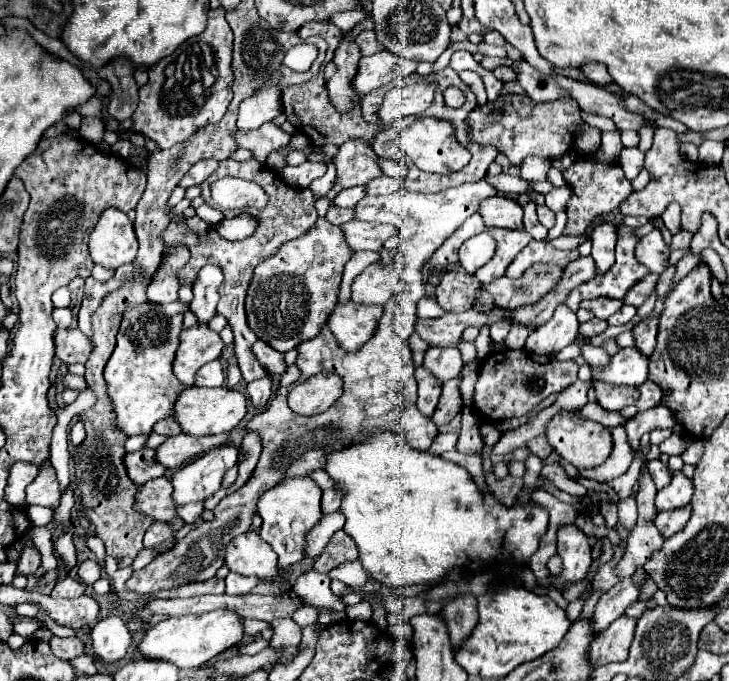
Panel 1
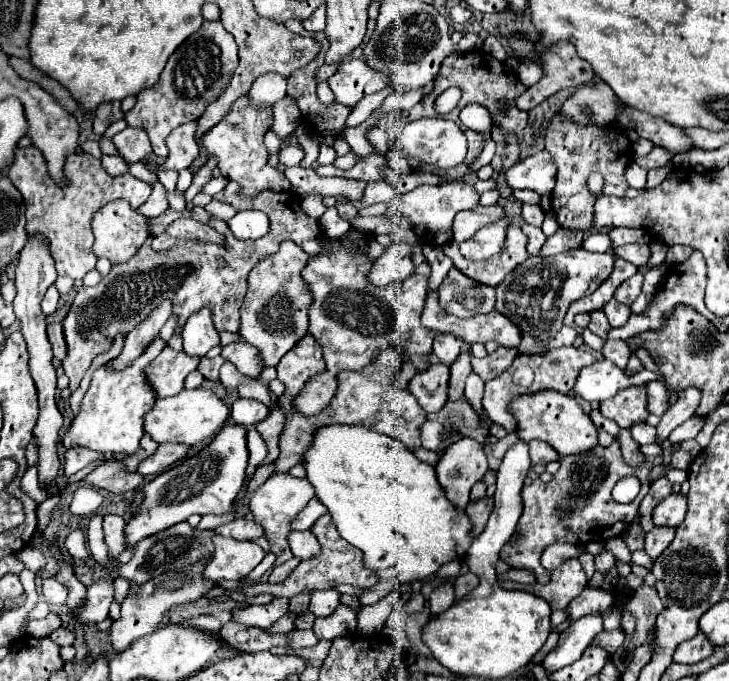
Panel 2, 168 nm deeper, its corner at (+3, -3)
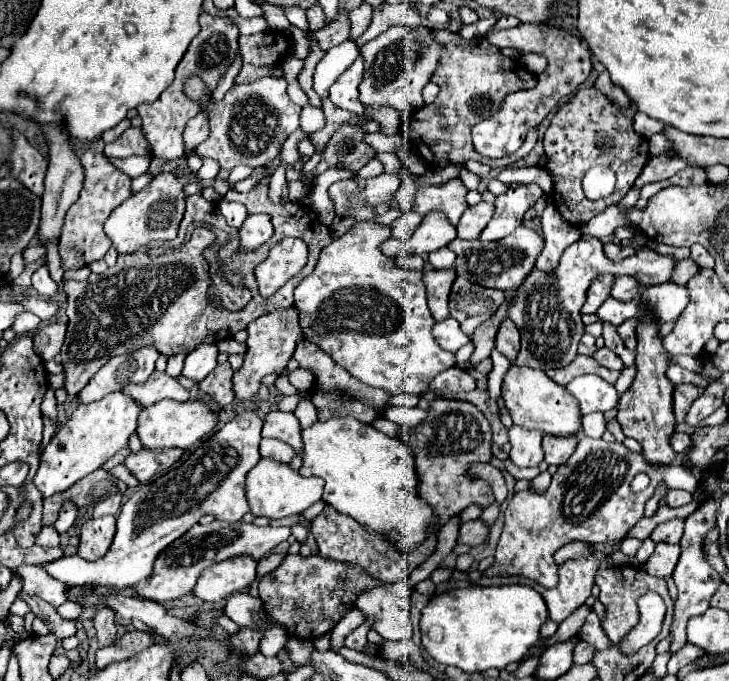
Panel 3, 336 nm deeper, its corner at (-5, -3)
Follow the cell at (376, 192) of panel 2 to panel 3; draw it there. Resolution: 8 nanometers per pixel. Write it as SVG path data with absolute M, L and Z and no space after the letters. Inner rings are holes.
M382 173L370 179L354 175L350 179L336 181L328 191L336 215L340 215L342 219L350 217L356 221L370 221L372 217L376 217L376 205L390 203L398 187L400 179L396 175Z

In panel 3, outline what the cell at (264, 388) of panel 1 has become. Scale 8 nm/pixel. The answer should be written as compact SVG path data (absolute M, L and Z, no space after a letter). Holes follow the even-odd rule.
M270 411L264 417L264 429L262 437L278 439L296 449L296 457L292 461L292 469L300 469L300 453L302 453L302 439L300 439L300 423L294 417L294 413L284 413L284 411Z

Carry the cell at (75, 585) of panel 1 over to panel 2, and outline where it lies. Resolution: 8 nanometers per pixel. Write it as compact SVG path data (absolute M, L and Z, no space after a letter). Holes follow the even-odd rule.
M54 577L42 581L42 595L50 605L64 605L68 599L68 589L64 589L62 583L58 583Z

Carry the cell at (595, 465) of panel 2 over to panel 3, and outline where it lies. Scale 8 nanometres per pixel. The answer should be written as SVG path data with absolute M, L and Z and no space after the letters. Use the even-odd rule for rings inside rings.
M582 437L574 455L568 459L568 463L560 465L558 471L552 475L552 483L544 495L536 495L534 491L526 489L522 493L516 493L514 499L508 503L506 525L504 525L504 531L500 535L496 555L494 555L496 561L482 575L494 577L500 573L502 575L520 573L520 575L534 579L536 583L544 587L556 587L558 585L558 573L556 573L558 565L552 561L552 555L566 543L574 543L574 541L594 545L594 543L624 539L626 533L642 519L644 505L654 495L660 483L668 483L668 489L684 489L690 493L694 493L698 487L698 479L692 473L688 473L682 465L668 465L668 467L648 465L642 455L628 451L622 443L606 443L602 439ZM638 473L646 473L650 477L650 485L644 491L634 493L630 489L630 483Z

